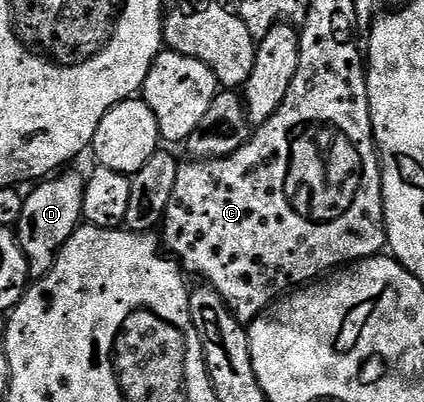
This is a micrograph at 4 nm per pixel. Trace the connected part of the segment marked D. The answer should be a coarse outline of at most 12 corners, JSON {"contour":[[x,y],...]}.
{"contour":[[63,171],[23,199],[17,236],[35,279],[83,221],[85,177]]}

